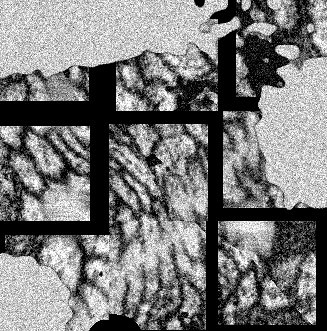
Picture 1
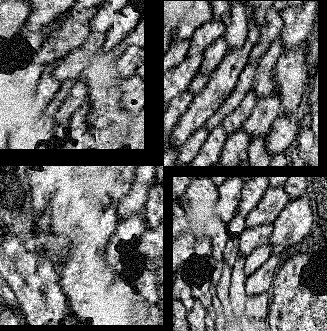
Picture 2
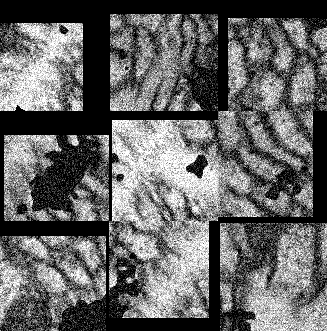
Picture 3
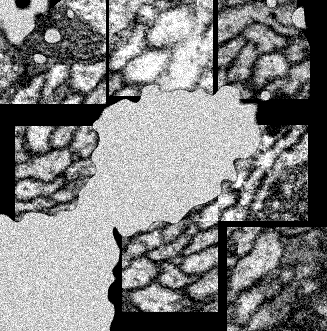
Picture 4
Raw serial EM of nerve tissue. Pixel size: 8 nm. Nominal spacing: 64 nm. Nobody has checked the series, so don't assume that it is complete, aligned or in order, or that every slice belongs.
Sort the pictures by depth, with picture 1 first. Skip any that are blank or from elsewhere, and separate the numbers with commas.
1, 2, 4, 3

